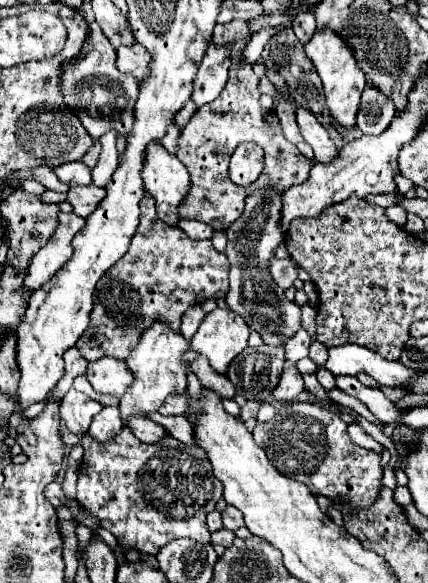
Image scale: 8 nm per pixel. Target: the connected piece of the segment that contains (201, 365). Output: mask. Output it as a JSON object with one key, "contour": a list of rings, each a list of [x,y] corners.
{"contour":[[[200,355],[192,365],[190,371],[200,379],[200,383],[208,389],[214,389],[218,395],[222,395],[224,399],[232,399],[234,397],[234,385],[226,379],[226,375],[214,371],[208,361]]]}

